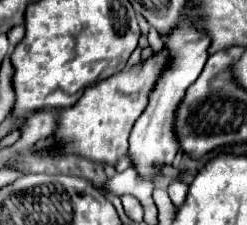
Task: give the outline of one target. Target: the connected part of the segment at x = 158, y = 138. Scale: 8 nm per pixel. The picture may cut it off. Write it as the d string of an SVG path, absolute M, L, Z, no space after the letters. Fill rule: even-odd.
M185 20L179 28L173 30L173 34L167 38L165 46L171 50L171 66L163 72L163 76L155 84L153 92L149 94L149 106L135 122L135 126L131 130L131 138L129 138L127 156L131 160L131 166L137 170L137 174L145 180L155 180L159 176L159 166L171 164L171 160L175 158L175 154L179 150L175 132L173 132L175 108L181 102L187 86L197 80L197 76L201 74L201 70L205 66L209 38L205 34L197 32L189 20Z

